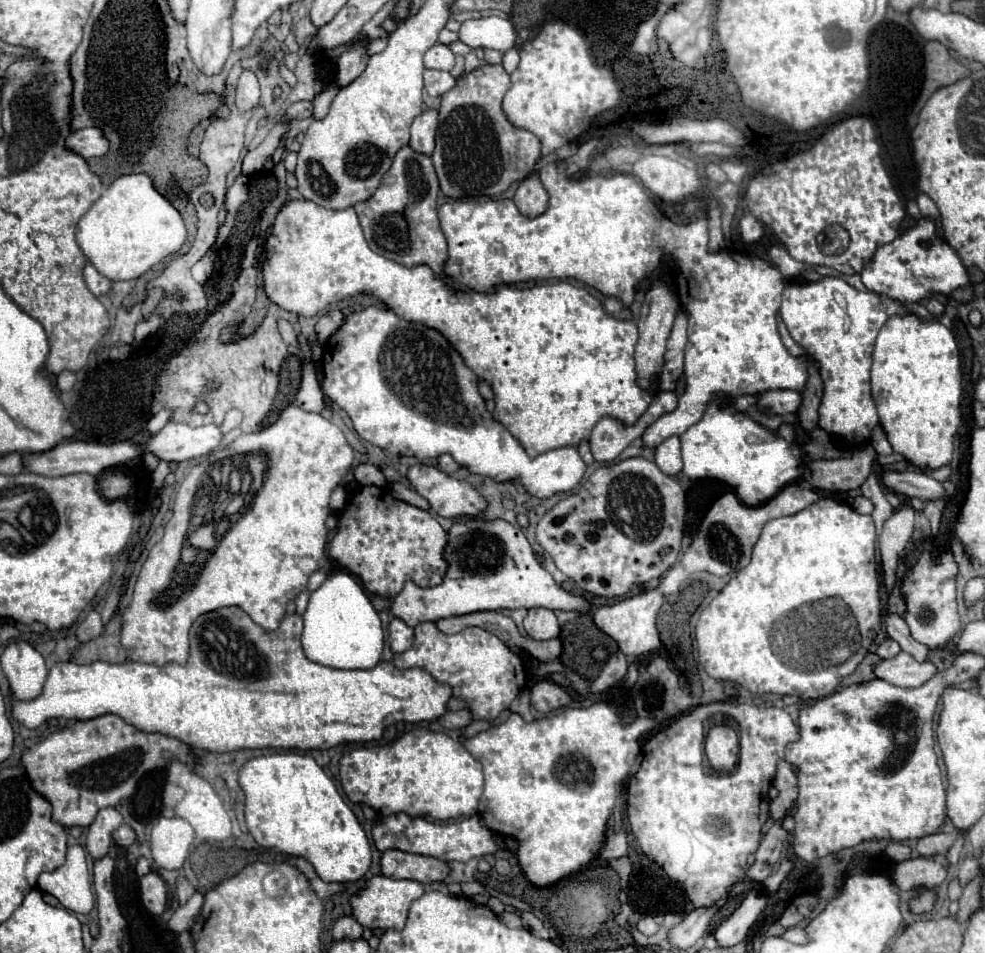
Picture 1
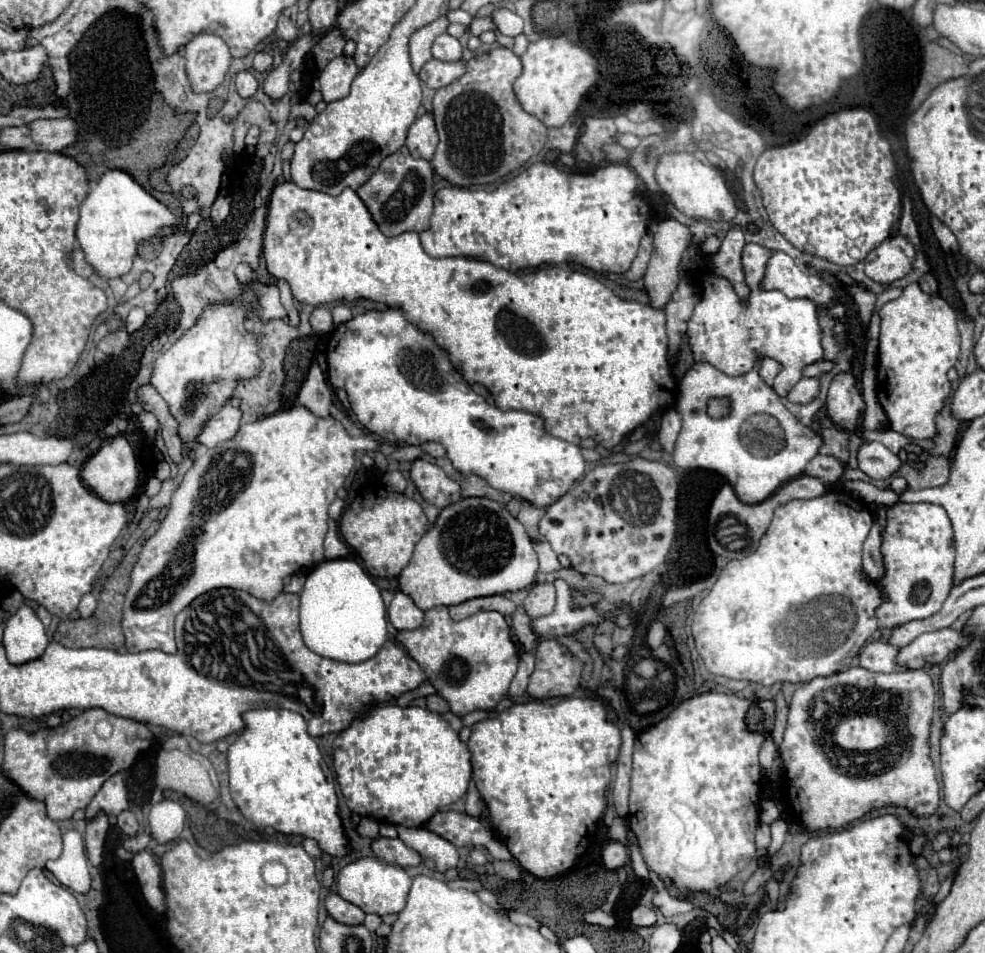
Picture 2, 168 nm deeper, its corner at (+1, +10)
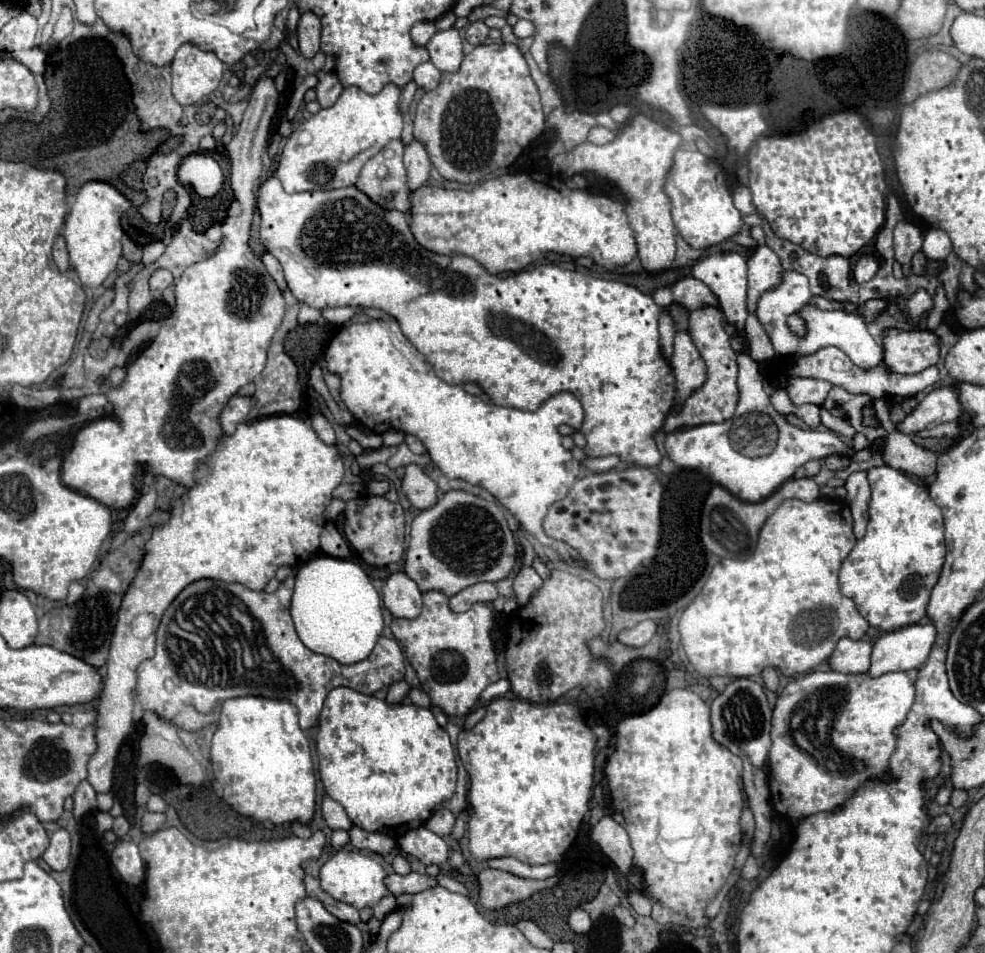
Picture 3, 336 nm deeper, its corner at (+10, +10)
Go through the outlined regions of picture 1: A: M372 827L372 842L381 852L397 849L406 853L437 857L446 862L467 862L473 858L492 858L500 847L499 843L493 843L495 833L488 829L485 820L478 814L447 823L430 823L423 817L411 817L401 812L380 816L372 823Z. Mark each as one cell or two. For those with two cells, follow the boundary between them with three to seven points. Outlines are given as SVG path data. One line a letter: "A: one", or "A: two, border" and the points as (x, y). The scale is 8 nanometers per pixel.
A: one

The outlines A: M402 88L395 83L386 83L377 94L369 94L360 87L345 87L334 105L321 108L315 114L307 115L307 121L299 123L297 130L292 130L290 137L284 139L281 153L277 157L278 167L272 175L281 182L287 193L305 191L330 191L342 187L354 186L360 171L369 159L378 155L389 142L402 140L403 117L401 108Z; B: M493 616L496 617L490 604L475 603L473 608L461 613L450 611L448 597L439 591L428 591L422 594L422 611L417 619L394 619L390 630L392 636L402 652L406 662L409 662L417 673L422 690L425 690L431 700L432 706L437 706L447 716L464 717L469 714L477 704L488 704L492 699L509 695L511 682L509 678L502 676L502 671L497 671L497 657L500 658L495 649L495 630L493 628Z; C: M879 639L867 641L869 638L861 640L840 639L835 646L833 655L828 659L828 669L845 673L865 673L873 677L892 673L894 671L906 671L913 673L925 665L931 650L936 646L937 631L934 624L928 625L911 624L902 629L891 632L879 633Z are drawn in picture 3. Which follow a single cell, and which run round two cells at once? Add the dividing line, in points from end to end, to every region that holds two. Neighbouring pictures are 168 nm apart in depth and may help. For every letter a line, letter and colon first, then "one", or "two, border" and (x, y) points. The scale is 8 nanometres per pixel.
A: one
B: two, border (502, 676), (495, 682), (491, 682), (480, 693), (479, 702)
C: two, border (873, 641), (871, 644), (870, 665), (866, 674)

